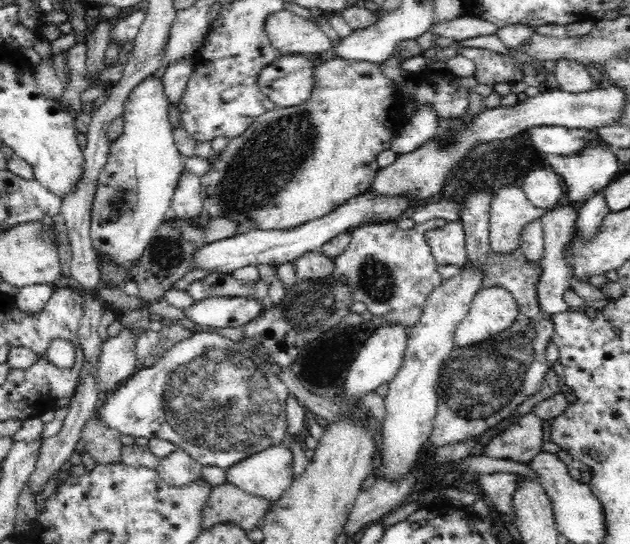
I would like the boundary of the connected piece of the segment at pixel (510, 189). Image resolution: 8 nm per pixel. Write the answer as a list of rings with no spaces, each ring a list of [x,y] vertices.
[[[515,180],[498,189],[491,202],[489,245],[496,254],[508,254],[519,248],[524,226],[547,213],[527,199]]]

